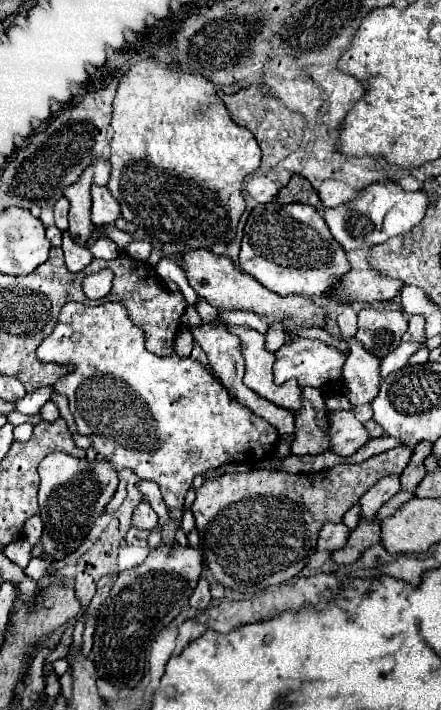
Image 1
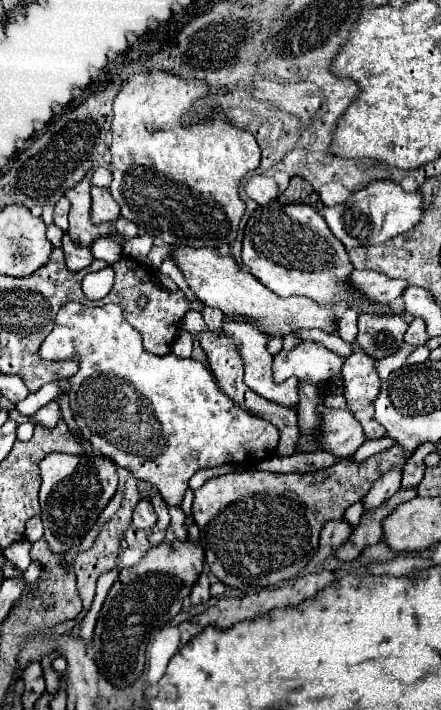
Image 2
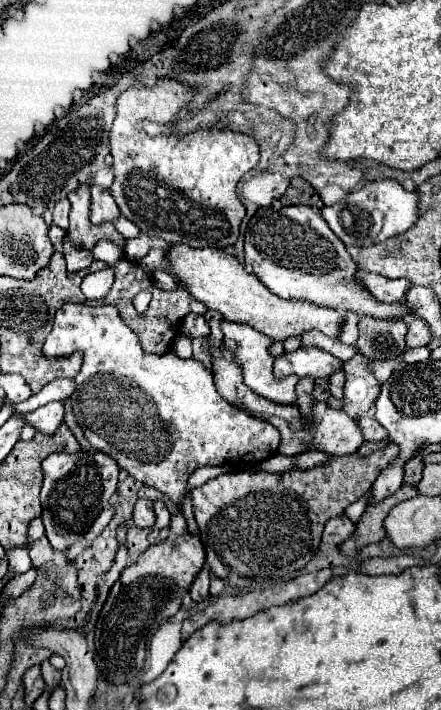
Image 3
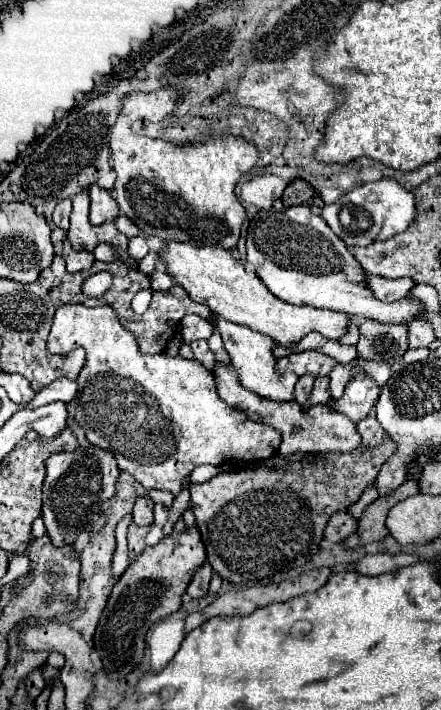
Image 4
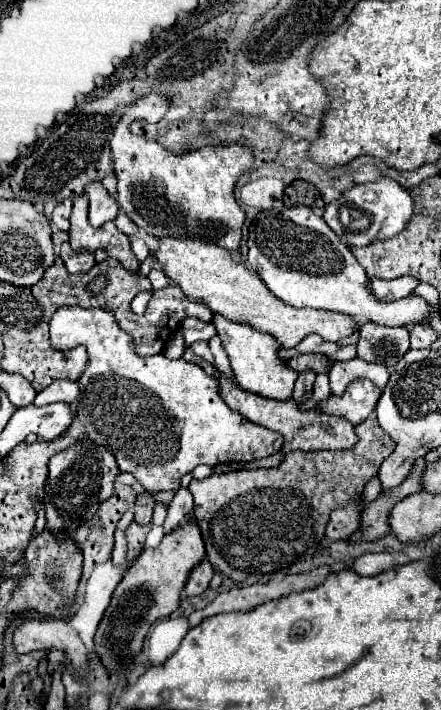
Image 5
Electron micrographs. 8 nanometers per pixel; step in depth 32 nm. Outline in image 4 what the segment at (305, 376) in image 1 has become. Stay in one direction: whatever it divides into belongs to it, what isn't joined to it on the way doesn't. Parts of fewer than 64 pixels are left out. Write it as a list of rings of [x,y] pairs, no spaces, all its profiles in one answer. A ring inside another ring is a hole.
[[[306,350],[306,352],[294,352],[290,356],[278,358],[276,372],[294,372],[298,376],[312,374],[314,378],[318,378],[318,376],[328,376],[336,368],[336,364],[338,360],[334,360],[324,352]]]

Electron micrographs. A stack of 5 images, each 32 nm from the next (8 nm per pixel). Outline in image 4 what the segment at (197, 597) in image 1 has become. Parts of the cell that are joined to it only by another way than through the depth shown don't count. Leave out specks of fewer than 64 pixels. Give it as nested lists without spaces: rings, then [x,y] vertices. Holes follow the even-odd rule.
[[[204,562],[196,570],[196,574],[194,574],[194,578],[192,578],[192,582],[190,582],[188,590],[186,590],[188,596],[190,598],[204,598],[208,594],[208,582],[210,582],[210,578],[212,578],[212,568],[210,568],[208,562]]]

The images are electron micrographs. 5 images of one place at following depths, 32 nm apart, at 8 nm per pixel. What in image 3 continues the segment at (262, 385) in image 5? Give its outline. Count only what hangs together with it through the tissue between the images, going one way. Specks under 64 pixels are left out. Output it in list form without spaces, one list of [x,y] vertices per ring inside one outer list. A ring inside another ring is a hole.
[[[222,322],[222,332],[224,332],[224,340],[226,340],[226,346],[236,354],[236,360],[240,362],[242,366],[242,372],[244,372],[244,384],[272,400],[272,402],[278,402],[278,404],[296,404],[296,382],[298,382],[298,376],[288,376],[284,378],[282,382],[276,382],[274,380],[274,374],[272,374],[272,364],[274,364],[274,356],[268,352],[268,346],[272,344],[272,338],[270,336],[264,336],[262,332],[250,328],[248,324],[236,324],[236,322]]]

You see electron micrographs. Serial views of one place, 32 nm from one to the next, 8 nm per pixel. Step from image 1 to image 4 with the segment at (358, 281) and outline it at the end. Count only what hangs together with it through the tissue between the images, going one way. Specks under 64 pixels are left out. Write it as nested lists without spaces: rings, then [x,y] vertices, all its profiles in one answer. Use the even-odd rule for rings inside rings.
[[[366,274],[366,284],[368,288],[374,292],[374,296],[382,302],[396,302],[408,296],[410,288],[414,286],[412,280],[408,278],[396,278],[396,280],[388,280],[388,278],[380,278],[380,276],[368,276]]]

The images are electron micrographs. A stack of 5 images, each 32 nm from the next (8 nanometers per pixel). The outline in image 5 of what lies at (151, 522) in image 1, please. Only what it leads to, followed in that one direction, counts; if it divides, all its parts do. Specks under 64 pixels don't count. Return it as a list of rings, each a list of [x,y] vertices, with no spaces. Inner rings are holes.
[[[148,492],[140,494],[134,504],[134,520],[138,524],[150,524],[152,522],[152,508],[154,508],[152,496]]]

